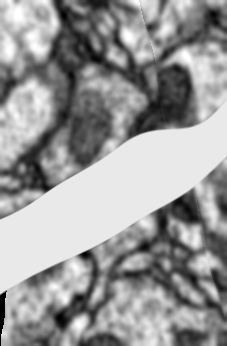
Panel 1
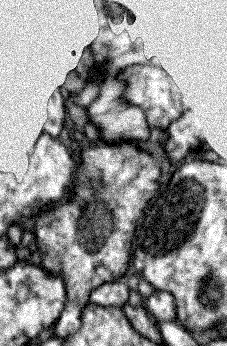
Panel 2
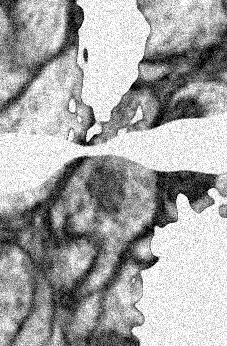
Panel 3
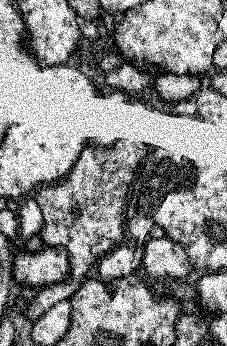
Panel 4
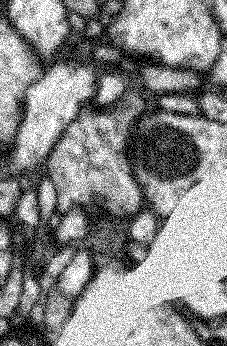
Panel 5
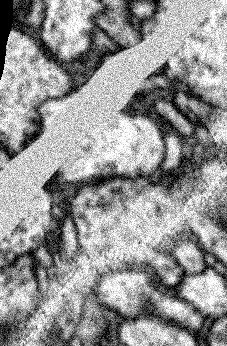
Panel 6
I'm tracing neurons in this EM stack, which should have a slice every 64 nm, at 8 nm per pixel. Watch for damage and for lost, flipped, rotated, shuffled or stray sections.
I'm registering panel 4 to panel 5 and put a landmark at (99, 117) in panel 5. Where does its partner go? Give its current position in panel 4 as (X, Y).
(105, 172)

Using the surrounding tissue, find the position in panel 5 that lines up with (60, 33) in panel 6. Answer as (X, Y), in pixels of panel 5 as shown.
(37, 16)

